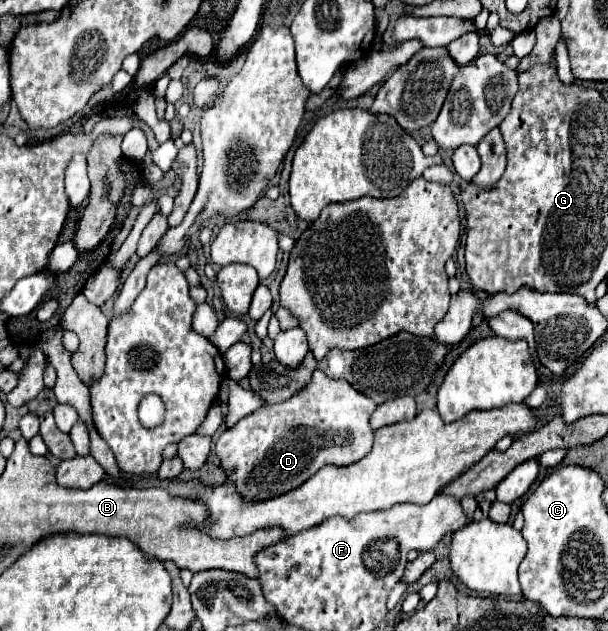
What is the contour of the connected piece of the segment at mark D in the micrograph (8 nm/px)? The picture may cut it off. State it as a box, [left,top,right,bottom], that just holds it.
[216,369,376,501]

